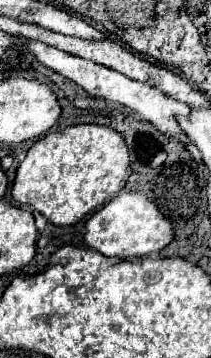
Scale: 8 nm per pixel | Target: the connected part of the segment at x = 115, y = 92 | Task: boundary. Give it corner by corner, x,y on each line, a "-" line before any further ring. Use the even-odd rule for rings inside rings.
26,40
24,42
28,46
28,50
36,56
36,60
40,60
44,66
52,68
54,72
66,76
68,80
76,82
78,86
82,86
90,96
98,96
98,98
104,98
104,100
110,100
110,102
116,102
116,104
122,104
126,108
132,108
136,110
146,122
150,122
160,134
164,134
166,138
170,140
176,140
178,144
184,144
186,146
186,134
180,130
178,126
178,120
176,116
186,116
190,114
190,108
182,102
176,102
174,98
168,98
164,96
160,90
154,90
152,86
144,84
144,82
136,82
136,80
130,80
126,78
124,74
120,72
114,72
106,66
100,66
96,62
90,62
90,60
84,60
84,58
78,58
78,56
72,56
72,54
66,54
62,50
56,50
44,42
38,42
38,40

